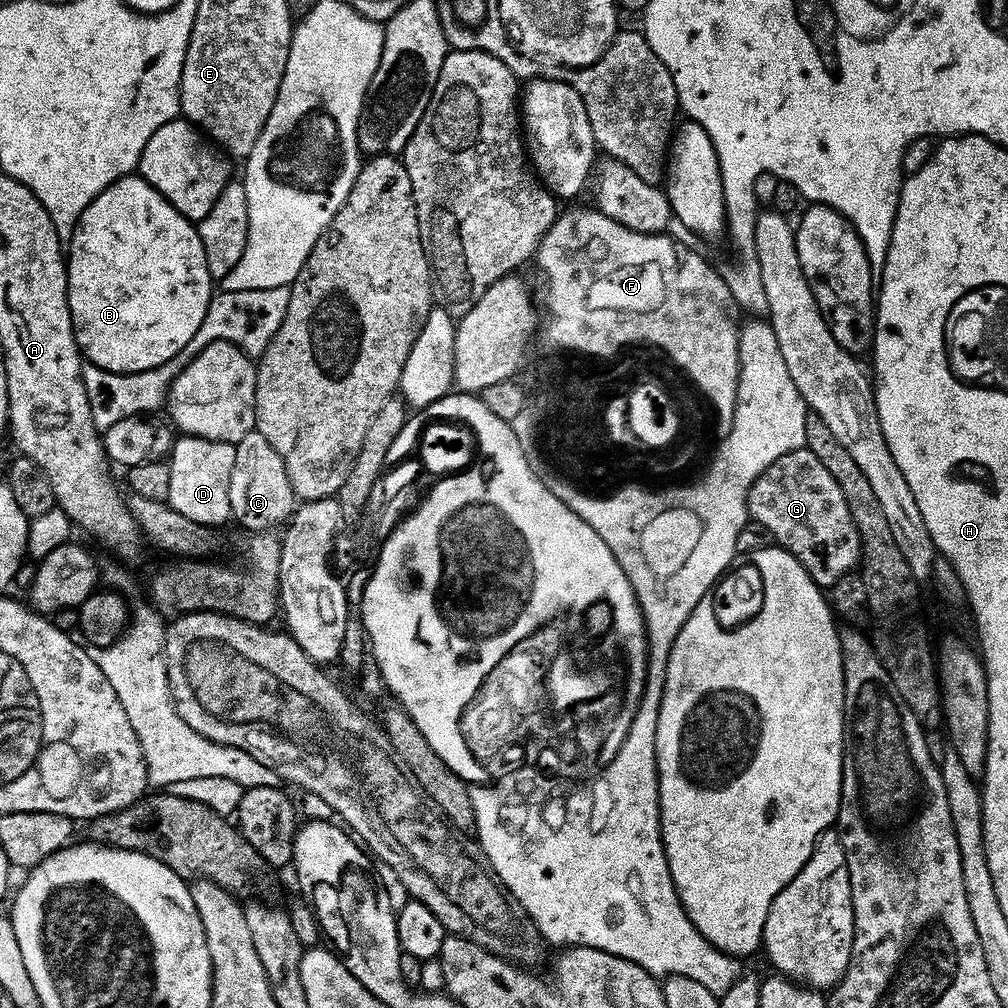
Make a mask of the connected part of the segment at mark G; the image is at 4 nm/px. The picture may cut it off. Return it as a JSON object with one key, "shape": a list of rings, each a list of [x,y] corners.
{"shape":[[[806,446],[790,454],[782,454],[782,458],[775,460],[752,483],[748,492],[748,515],[770,530],[779,547],[798,558],[806,574],[810,574],[810,578],[821,590],[831,590],[843,575],[853,571],[861,563],[860,535],[850,514],[850,506],[846,504],[846,494],[842,494],[842,486],[834,482],[830,470],[826,470],[826,466],[822,466],[822,462],[818,462],[818,458],[814,458],[814,454]]]}

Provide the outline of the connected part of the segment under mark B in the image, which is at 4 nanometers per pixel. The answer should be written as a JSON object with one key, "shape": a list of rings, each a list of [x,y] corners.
{"shape":[[[139,174],[123,176],[114,181],[106,190],[102,190],[82,210],[76,219],[76,226],[72,230],[72,239],[66,244],[66,263],[68,265],[68,305],[72,315],[72,325],[76,335],[76,345],[80,348],[83,359],[99,368],[111,372],[141,372],[162,366],[170,358],[174,358],[198,334],[198,326],[202,326],[202,318],[206,318],[206,310],[210,306],[214,295],[214,281],[210,270],[206,266],[206,250],[202,246],[197,225],[187,220],[181,212],[154,186],[150,186]]]}

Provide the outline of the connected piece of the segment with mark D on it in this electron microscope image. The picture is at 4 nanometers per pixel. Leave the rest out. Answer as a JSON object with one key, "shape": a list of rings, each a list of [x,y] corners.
{"shape":[[[181,435],[172,445],[170,459],[170,494],[167,503],[178,514],[190,518],[190,522],[221,526],[229,523],[230,470],[234,470],[236,446],[226,442],[214,442],[197,436]]]}

